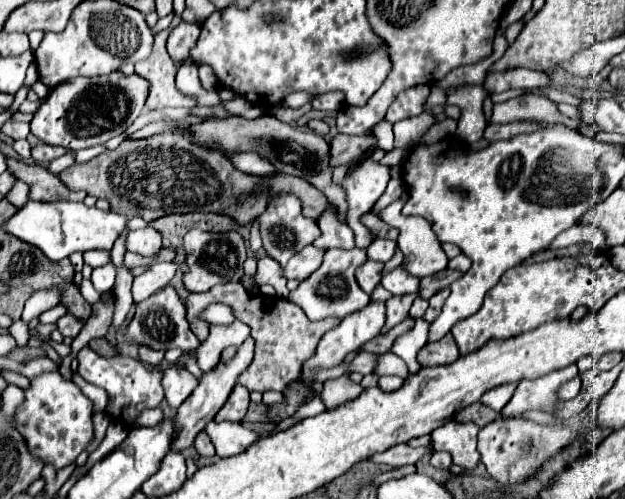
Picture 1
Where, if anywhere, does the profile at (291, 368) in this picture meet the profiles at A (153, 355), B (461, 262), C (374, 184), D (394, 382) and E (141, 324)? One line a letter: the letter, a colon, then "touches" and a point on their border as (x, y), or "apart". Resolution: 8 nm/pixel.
A: apart
B: apart
C: apart
D: apart
E: touches (189, 324)

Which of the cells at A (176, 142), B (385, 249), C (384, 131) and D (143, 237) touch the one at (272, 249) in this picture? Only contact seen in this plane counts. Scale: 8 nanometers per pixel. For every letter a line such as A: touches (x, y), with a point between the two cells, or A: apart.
A: touches (294, 196)
B: apart
C: apart
D: apart

